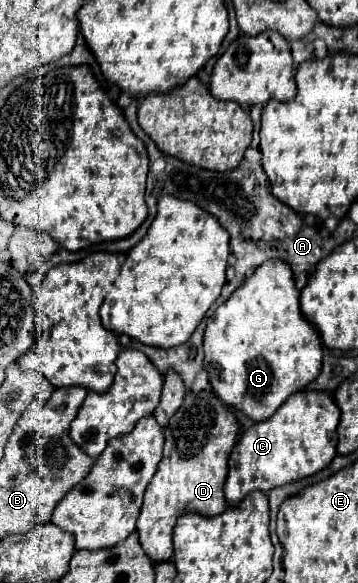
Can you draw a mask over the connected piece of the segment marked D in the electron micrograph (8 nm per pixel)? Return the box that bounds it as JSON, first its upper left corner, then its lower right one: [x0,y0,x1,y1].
[136,392,240,562]

